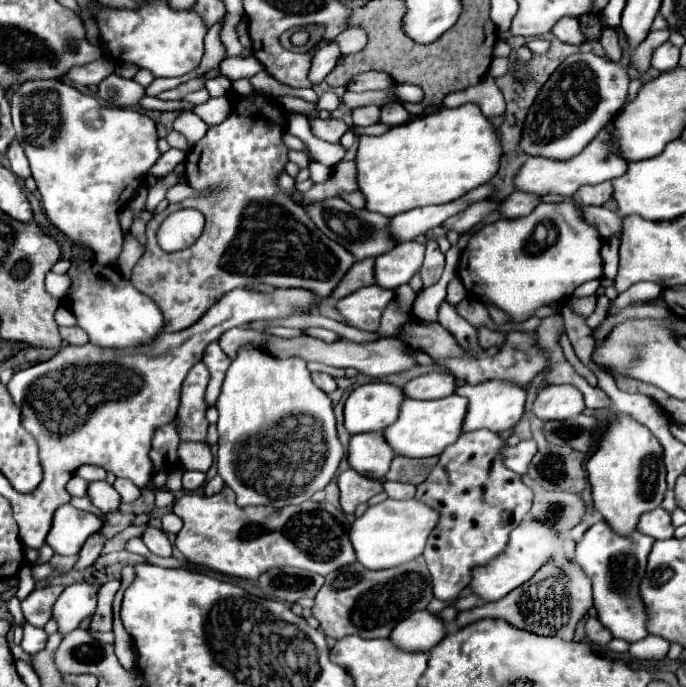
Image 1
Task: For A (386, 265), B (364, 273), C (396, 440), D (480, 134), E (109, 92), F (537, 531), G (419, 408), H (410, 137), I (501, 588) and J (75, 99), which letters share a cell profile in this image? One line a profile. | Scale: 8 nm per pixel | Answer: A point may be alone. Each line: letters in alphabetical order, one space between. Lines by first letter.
A
B
C G
D H
E
F I
J

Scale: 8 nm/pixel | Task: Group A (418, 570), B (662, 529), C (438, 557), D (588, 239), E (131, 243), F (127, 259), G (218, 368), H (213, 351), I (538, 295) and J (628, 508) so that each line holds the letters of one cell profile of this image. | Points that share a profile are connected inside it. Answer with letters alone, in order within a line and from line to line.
A
B
C
D I
E F
G H
J

